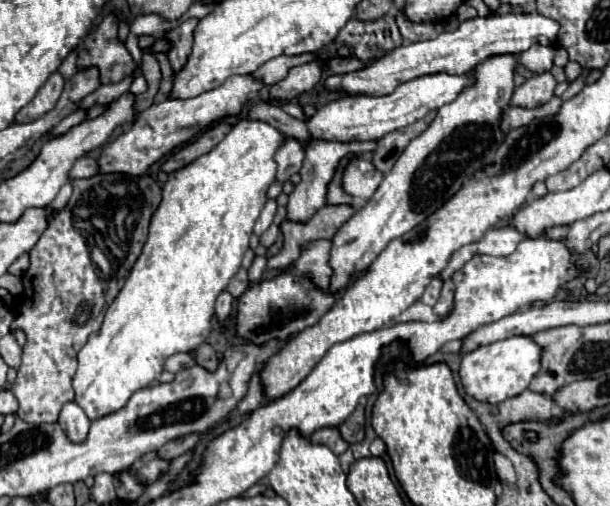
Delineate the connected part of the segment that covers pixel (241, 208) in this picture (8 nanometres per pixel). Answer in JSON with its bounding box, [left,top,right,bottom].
[73,119,283,419]

